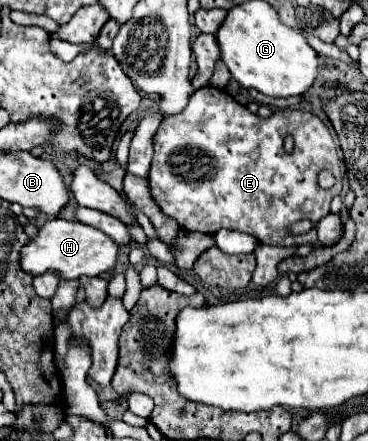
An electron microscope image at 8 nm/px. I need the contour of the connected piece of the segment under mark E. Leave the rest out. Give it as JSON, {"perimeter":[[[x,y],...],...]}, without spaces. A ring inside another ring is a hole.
{"perimeter":[[[211,85],[197,89],[191,95],[189,105],[181,113],[161,121],[153,139],[153,151],[155,153],[149,173],[151,195],[161,211],[167,217],[175,219],[181,229],[209,235],[217,233],[219,229],[233,229],[253,235],[259,243],[277,247],[301,247],[305,243],[317,245],[317,227],[299,237],[291,237],[287,229],[301,219],[309,219],[317,225],[321,217],[329,215],[331,199],[341,193],[345,179],[345,175],[341,173],[335,143],[329,135],[329,129],[319,117],[299,109],[283,109],[263,119],[251,113],[247,107],[239,105],[227,91]],[[287,135],[291,135],[295,141],[293,153],[287,153],[283,149],[283,141]],[[323,169],[329,169],[337,179],[333,189],[329,191],[317,185],[317,175]]]}

